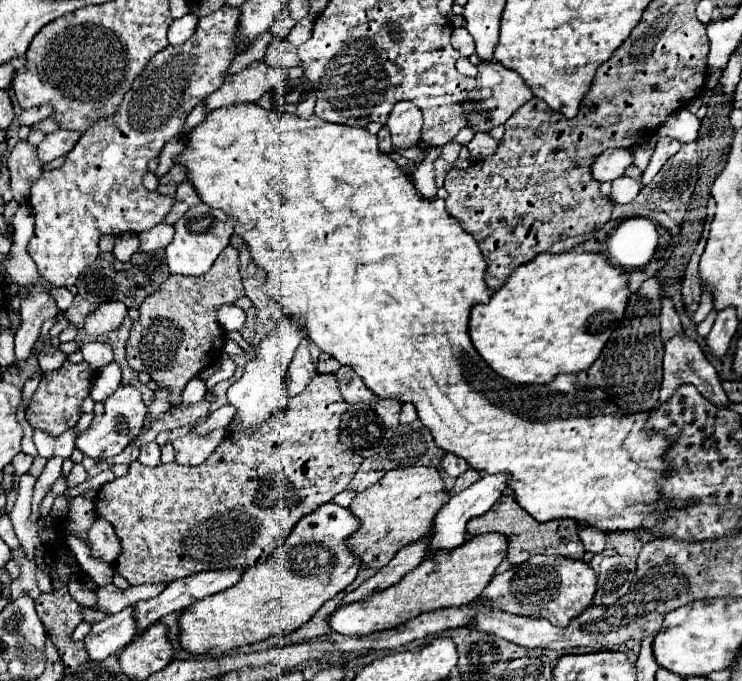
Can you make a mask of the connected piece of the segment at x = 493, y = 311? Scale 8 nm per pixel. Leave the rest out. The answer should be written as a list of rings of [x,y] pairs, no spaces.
[[[563,252],[539,254],[529,264],[519,266],[489,304],[479,304],[471,312],[469,334],[475,350],[503,378],[515,384],[549,384],[559,374],[577,374],[589,368],[605,348],[613,330],[623,320],[629,302],[629,272],[609,264],[605,254]]]

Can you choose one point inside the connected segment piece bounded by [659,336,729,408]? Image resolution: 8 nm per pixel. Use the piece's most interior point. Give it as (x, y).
(685, 363)

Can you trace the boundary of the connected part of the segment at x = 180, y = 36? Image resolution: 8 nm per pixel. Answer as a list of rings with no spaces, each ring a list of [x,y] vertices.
[[[193,14],[173,20],[173,24],[169,26],[169,44],[181,44],[183,40],[189,40],[191,34],[195,32],[195,26],[197,26],[197,18]]]

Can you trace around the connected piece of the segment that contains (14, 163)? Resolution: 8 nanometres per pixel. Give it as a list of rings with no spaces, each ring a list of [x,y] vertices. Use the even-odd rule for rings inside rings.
[[[19,140],[7,158],[7,168],[11,174],[13,198],[17,204],[25,204],[31,184],[43,172],[43,164],[37,158],[35,146],[31,146],[27,140]]]

